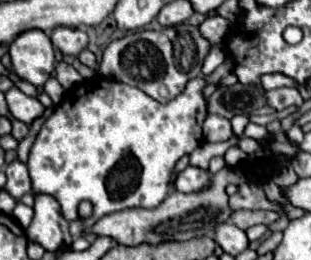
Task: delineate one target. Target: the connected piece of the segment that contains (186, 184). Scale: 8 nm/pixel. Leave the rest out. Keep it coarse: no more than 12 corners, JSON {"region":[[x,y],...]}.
{"region":[[187,166],[175,178],[175,190],[199,192],[209,172]]}

